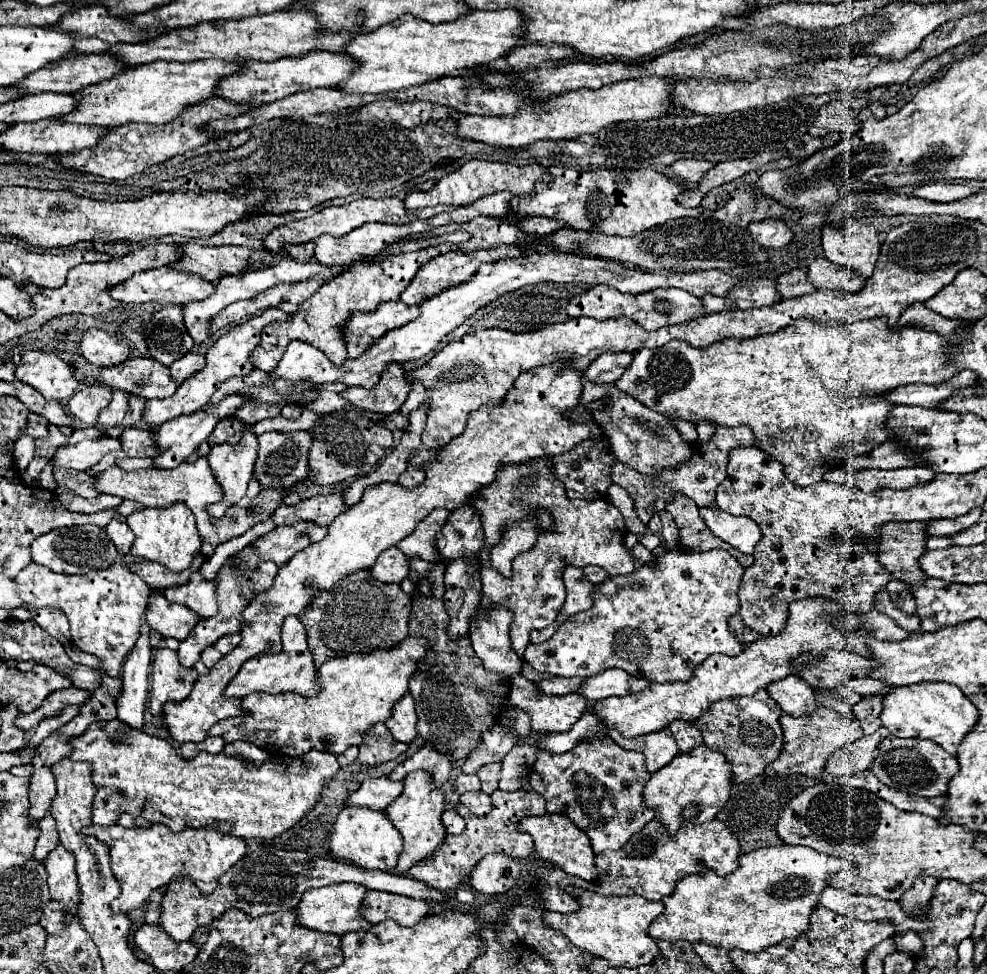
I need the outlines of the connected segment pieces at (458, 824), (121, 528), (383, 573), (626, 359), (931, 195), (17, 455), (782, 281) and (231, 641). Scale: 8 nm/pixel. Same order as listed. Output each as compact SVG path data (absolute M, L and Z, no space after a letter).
M445 810L443 816L441 816L441 822L447 830L447 834L459 834L461 830L465 830L465 822L461 816L453 814L453 810Z
M111 520L107 524L107 534L109 534L111 542L117 546L117 550L121 550L123 554L129 554L129 548L133 544L133 534L131 534L131 528L125 522Z
M395 546L383 550L379 558L375 560L375 566L371 566L371 574L379 582L395 582L401 584L405 576L409 576L409 558Z
M601 354L585 372L585 376L593 384L605 384L605 382L615 382L617 378L623 376L627 366L631 364L633 354Z
M937 182L937 184L923 184L923 186L915 188L913 194L919 198L925 198L925 200L931 200L931 202L953 202L953 200L969 196L971 190L965 184Z
M21 436L21 438L15 442L15 448L13 448L15 466L19 468L21 474L27 470L29 462L33 460L33 454L35 454L35 440L29 438L29 436Z
M795 268L779 278L779 292L783 298L795 298L795 296L815 292L815 286L807 280L805 268Z
M227 634L227 636L219 638L219 640L213 644L213 648L219 650L221 654L229 654L239 642L241 642L241 636L239 636L239 634Z

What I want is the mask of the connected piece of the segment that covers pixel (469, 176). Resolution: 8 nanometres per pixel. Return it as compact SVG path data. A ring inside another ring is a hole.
M469 160L459 170L443 176L429 192L413 192L405 198L405 206L409 210L413 208L425 208L425 206L439 206L439 204L471 204L477 198L483 198L487 194L495 194L501 190L511 190L515 196L525 196L533 192L535 182L547 180L549 172L541 164L527 164L527 166L513 166L513 164L501 164L501 162L487 162L487 160Z

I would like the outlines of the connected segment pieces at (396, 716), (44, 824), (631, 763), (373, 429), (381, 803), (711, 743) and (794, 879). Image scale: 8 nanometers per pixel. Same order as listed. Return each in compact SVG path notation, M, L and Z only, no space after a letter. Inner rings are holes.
M409 692L399 702L395 702L385 726L391 730L393 738L399 742L409 744L417 738L417 730L415 730L417 714L415 714L415 704L413 704L413 698Z
M47 812L43 820L39 820L39 828L41 828L41 836L39 836L37 844L35 844L33 858L39 860L39 862L43 862L47 858L47 854L51 850L55 850L55 846L59 844L59 834L55 830L55 820L53 820L51 812Z
M605 736L595 742L577 744L565 754L541 750L529 774L529 784L545 798L549 814L567 816L589 836L593 854L601 854L603 850L619 850L633 834L653 820L651 808L643 806L643 788L649 778L651 774L643 770L643 756L639 752L623 750Z
M339 410L333 416L327 416L311 430L315 442L311 446L311 474L309 478L315 484L337 484L349 478L367 476L375 472L385 458L385 454L393 448L393 436L387 428L375 424L365 418L361 412L345 412Z
M371 778L363 782L363 786L347 798L347 806L385 810L403 790L401 782L391 782L389 778Z
M763 688L757 690L753 696L739 696L739 698L725 698L719 702L711 702L709 708L693 722L701 730L703 742L711 750L721 752L733 766L731 768L733 782L739 784L761 774L765 766L779 756L783 748L783 732L779 726L779 718L781 718L781 708Z
M769 846L769 848L759 848L747 854L741 854L737 858L739 868L731 872L729 876L717 876L715 872L707 874L691 874L683 880L677 882L675 892L661 902L665 904L663 914L651 922L647 928L647 936L655 940L667 940L667 942L705 942L709 946L725 948L725 950L747 950L747 952L759 952L771 944L777 944L785 938L797 938L803 934L803 930L809 926L809 916L813 908L819 902L819 894L827 888L827 874L835 870L843 870L845 862L827 856L821 852L815 852L813 848L805 846Z

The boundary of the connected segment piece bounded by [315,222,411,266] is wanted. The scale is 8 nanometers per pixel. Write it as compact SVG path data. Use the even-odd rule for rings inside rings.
M367 222L367 226L359 226L347 236L331 238L325 234L323 238L315 240L315 258L321 264L351 264L365 254L377 254L383 246L411 236L411 226L393 226L393 224L377 224Z

